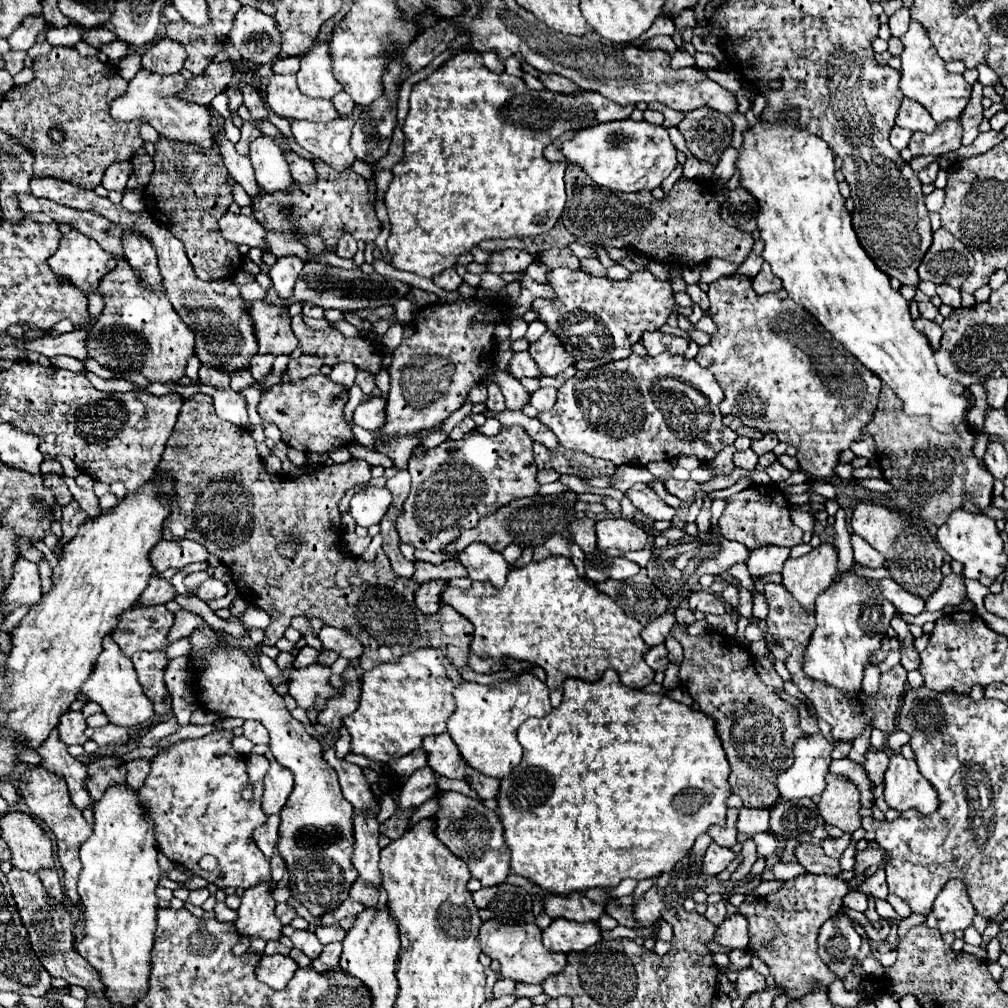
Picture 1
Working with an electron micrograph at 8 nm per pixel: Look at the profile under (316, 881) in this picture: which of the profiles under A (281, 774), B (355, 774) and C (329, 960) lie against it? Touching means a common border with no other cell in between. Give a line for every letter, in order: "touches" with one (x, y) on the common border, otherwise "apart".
A: touches (293, 780)
B: touches (338, 780)
C: apart

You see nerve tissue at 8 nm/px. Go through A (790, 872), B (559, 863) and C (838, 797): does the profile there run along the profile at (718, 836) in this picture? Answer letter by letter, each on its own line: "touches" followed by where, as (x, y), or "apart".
A: apart
B: touches (720, 825)
C: apart

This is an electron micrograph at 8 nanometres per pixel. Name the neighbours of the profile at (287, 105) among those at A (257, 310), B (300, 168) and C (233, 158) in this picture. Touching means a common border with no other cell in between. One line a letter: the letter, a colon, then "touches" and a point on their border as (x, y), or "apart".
A: apart
B: apart
C: apart

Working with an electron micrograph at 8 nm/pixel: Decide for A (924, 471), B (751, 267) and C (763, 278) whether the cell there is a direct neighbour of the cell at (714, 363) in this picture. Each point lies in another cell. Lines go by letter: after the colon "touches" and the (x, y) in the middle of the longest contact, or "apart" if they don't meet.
A: touches (875, 409)
B: touches (742, 275)
C: touches (764, 293)

